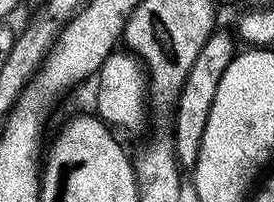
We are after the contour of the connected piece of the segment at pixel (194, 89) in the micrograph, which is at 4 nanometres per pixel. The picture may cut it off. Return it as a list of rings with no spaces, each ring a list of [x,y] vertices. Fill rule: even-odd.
[[[217,28],[212,35],[202,44],[202,52],[194,59],[190,72],[182,84],[182,92],[176,101],[174,111],[174,133],[172,136],[174,148],[176,149],[176,161],[181,167],[195,167],[198,160],[198,152],[202,148],[202,136],[206,132],[206,120],[210,120],[210,108],[214,104],[214,96],[218,92],[218,84],[226,72],[226,68],[238,53],[237,39],[230,29]]]

